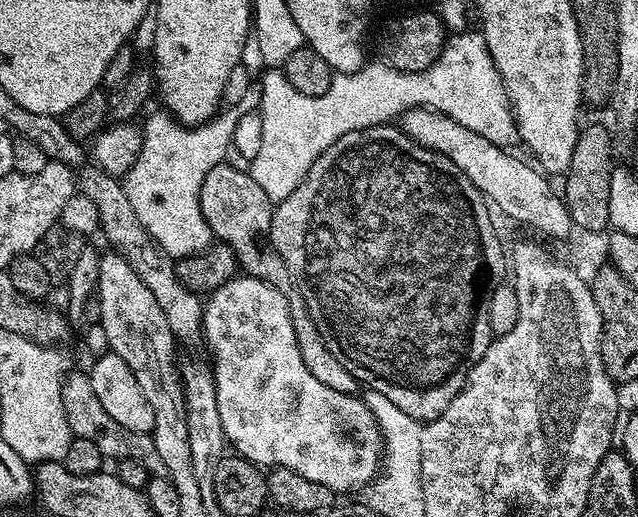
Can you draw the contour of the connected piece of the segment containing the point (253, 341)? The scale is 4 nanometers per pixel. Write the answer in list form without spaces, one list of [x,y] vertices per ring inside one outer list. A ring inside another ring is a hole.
[[[237,275],[207,294],[203,309],[202,341],[212,352],[210,368],[216,381],[218,419],[222,419],[225,442],[257,467],[289,469],[313,483],[322,483],[322,487],[330,487],[337,495],[371,486],[382,468],[384,456],[378,423],[359,396],[333,391],[310,375],[306,363],[302,363],[298,339],[294,339],[294,323],[290,323],[290,307],[284,296],[270,287],[270,283]]]

